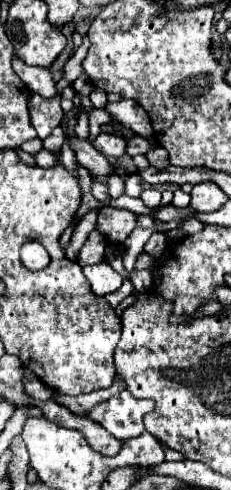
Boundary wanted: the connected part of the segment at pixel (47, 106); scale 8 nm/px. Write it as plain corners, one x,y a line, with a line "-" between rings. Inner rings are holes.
56,83
56,89
58,89
58,95
50,97
50,99
46,99
38,93
32,93
32,97
30,97
30,119
32,119
32,125
40,139
46,139
52,133
52,129
60,125
60,121
64,117
64,111
60,107
64,87
60,87

